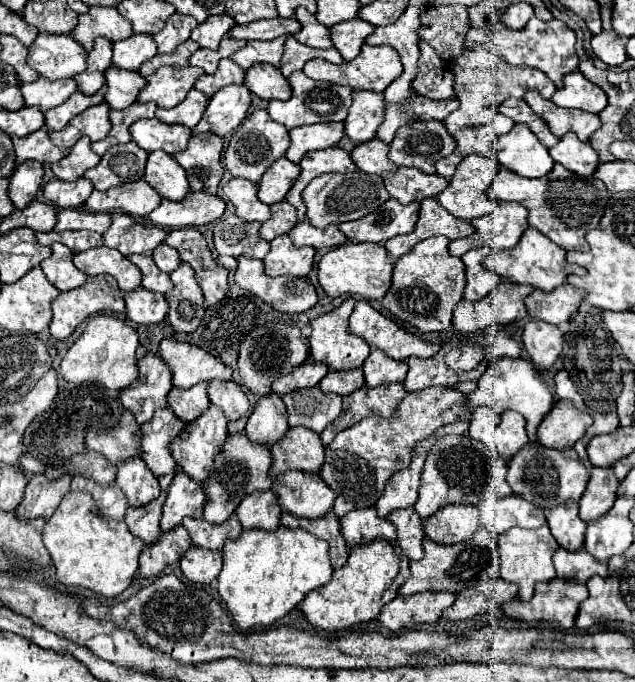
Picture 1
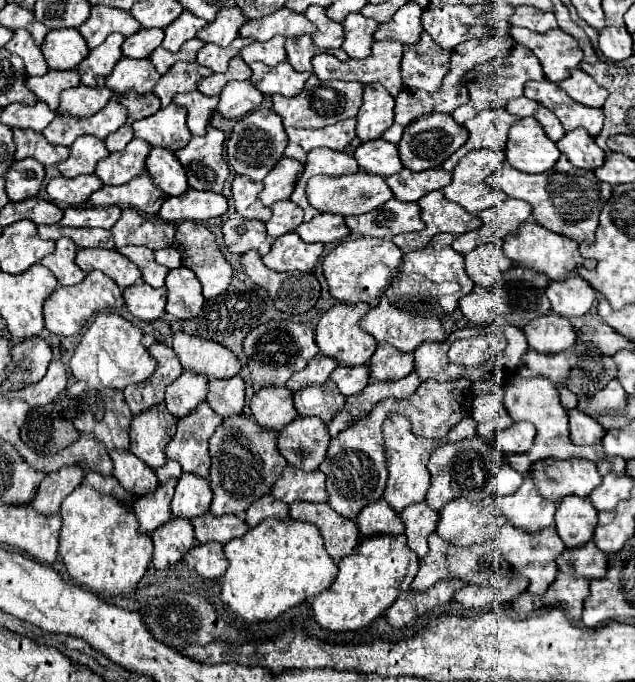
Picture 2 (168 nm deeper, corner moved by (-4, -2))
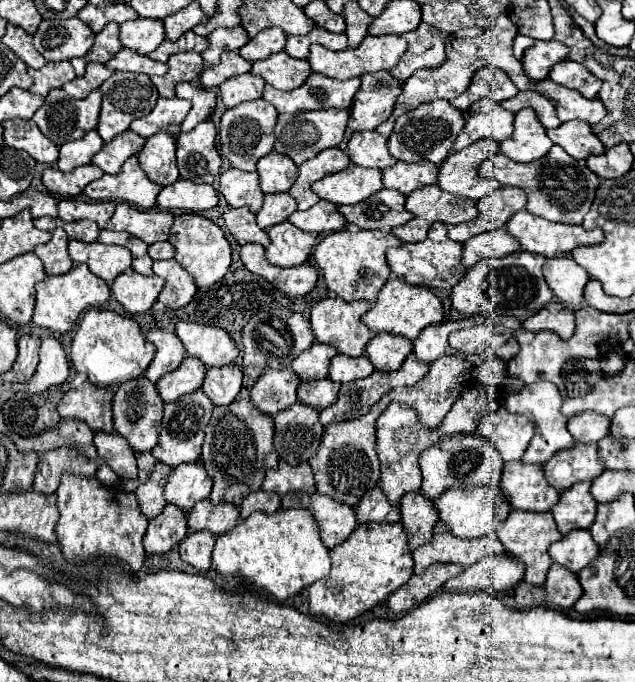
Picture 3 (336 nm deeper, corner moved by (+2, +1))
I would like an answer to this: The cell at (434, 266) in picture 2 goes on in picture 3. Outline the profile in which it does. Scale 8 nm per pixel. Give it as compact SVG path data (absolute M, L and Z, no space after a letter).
M434 223L424 241L410 243L410 245L402 243L398 249L388 249L386 261L392 273L396 277L402 277L410 285L452 291L452 287L466 275L466 269L462 267L462 245L456 241L450 241L446 237L446 231L448 227L444 223Z

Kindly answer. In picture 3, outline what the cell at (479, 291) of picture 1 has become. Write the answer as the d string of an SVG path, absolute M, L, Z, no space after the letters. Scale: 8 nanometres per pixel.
M494 229L488 233L480 233L472 239L468 239L468 243L464 243L462 265L466 269L470 269L482 259L506 257L506 255L514 253L516 249L518 249L518 243L516 243L516 239L512 239L508 235L506 229Z

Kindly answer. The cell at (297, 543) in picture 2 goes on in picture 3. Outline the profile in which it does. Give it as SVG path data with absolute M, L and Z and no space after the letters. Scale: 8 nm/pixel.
M306 509L276 511L272 515L262 511L252 513L230 533L216 537L212 559L216 571L226 581L242 577L278 601L294 597L330 572L330 553L320 541L318 525L312 513Z

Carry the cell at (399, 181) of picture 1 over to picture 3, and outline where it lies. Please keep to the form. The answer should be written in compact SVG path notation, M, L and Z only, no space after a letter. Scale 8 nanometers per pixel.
M422 161L422 163L396 163L382 171L382 183L386 189L396 189L402 195L410 195L418 187L434 185L438 179L438 165Z

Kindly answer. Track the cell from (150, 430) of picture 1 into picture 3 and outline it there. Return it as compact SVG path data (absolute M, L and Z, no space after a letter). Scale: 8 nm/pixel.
M138 377L128 383L122 383L114 395L114 429L122 435L130 447L138 453L152 451L160 439L160 425L162 425L162 411L164 403L156 391L156 387L146 379Z

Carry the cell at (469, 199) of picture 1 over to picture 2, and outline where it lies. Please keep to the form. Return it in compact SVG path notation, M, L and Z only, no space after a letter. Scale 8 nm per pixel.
M480 148L468 152L454 168L452 182L442 190L448 200L464 206L472 214L478 214L490 206L500 204L506 194L502 190L494 190L486 178L504 162L502 150Z

